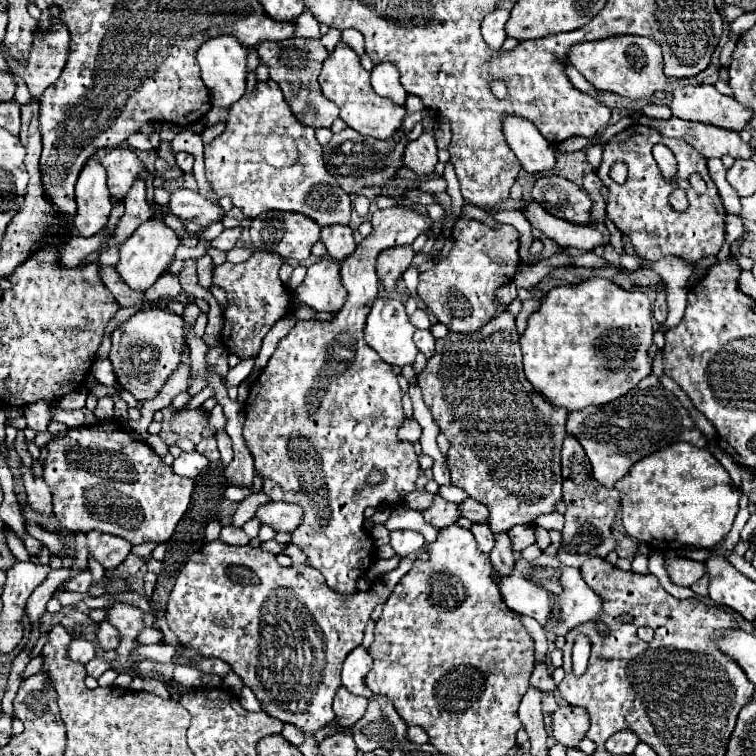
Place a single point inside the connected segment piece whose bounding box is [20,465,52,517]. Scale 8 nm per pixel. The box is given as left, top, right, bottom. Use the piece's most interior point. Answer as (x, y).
(38, 493)

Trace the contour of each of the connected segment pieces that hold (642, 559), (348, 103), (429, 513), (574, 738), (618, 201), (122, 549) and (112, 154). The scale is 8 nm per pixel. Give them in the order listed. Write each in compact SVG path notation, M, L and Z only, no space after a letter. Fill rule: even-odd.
M638 543L638 549L636 549L635 558L631 564L631 570L638 574L648 574L648 559L646 552L652 552L648 545L644 543Z
M338 45L336 51L324 61L320 77L318 77L322 95L340 107L340 119L354 131L374 137L374 139L390 139L396 129L400 129L402 119L406 117L406 109L396 105L390 99L378 97L370 85L370 73L362 69L360 57L346 45Z
M436 493L434 503L426 511L422 511L422 515L424 515L426 523L434 525L436 529L442 529L442 527L448 527L460 519L460 509L456 503L448 503Z
M560 707L552 715L552 735L564 747L578 747L590 727L588 713L582 707Z
M632 123L628 129L616 133L602 151L602 163L598 167L598 177L608 187L608 201L606 201L606 215L610 221L630 237L636 253L648 261L658 261L664 255L680 255L682 259L688 259L696 263L702 257L714 257L718 255L722 243L724 243L724 223L726 223L726 209L720 201L718 189L714 181L708 175L706 159L698 151L692 151L688 143L680 139L670 139L660 135L656 129ZM656 143L662 143L672 149L678 161L678 171L674 181L666 181L652 157L652 147ZM616 161L624 161L628 165L628 181L624 185L614 183L608 177L610 165ZM698 173L706 183L706 193L696 193L690 185L690 175ZM682 187L688 193L690 207L684 213L678 213L670 207L668 197L670 193Z
M88 531L88 551L96 557L96 561L104 569L118 567L126 555L130 553L130 543L116 535L108 535L102 531Z
M114 147L102 159L102 167L108 175L108 189L112 195L126 195L130 185L136 181L136 175L144 171L144 179L148 179L148 189L152 187L152 175L142 165L142 161L128 147Z

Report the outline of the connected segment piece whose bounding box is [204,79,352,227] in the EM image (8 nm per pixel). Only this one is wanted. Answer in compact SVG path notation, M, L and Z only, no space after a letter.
M272 81L256 83L254 91L244 95L240 103L234 103L228 111L226 129L222 135L214 137L208 145L204 145L204 159L206 159L206 177L216 191L218 197L230 197L234 207L242 209L248 217L258 217L264 211L290 211L302 213L316 221L320 227L328 225L348 225L352 201L344 189L338 187L336 179L328 175L324 161L322 161L322 145L314 137L314 129L302 125L290 111L288 103L284 101L282 89Z

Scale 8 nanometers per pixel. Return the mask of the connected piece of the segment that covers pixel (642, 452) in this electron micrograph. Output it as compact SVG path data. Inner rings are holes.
M654 373L644 377L636 389L628 391L624 397L612 403L572 411L566 423L566 433L578 439L590 459L594 479L608 489L612 489L614 483L622 479L636 461L666 445L688 441L694 447L706 447L708 443L682 403L674 397L674 393L660 385Z

